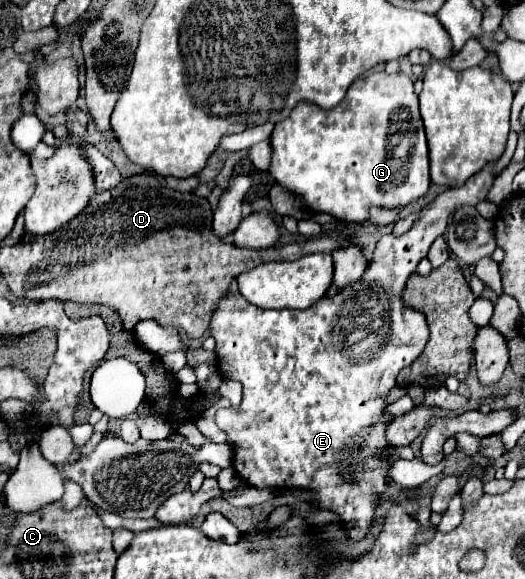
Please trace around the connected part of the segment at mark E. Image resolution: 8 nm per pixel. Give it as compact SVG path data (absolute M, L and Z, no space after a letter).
M497 160L487 162L485 168L471 176L463 186L439 194L427 208L423 208L421 218L407 234L383 236L377 242L365 276L351 284L351 288L345 288L345 292L341 290L333 296L325 296L307 310L261 310L247 302L239 292L221 298L209 326L211 336L217 340L217 366L223 378L243 384L243 402L239 410L217 410L217 424L233 442L233 468L249 486L317 490L315 502L321 508L335 510L339 520L349 528L353 540L367 534L389 468L389 464L383 462L387 456L371 456L375 448L387 448L383 398L395 386L399 370L413 364L429 338L423 314L405 308L401 292L419 260L427 256L429 246L445 232L449 216L461 206L475 206L485 200L497 178L495 166Z

